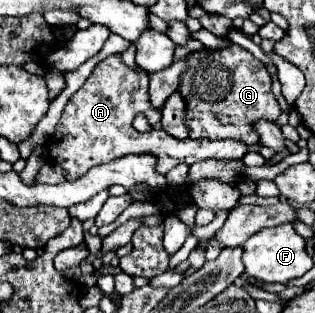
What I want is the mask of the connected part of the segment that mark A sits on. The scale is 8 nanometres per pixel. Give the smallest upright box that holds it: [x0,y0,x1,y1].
[44,54,248,182]

